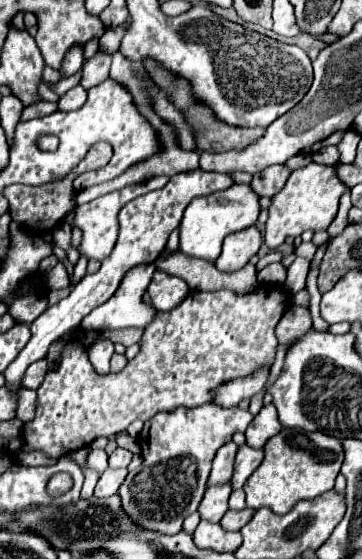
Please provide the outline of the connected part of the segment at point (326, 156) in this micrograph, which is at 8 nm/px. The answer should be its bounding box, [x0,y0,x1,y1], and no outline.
[313,147,339,165]

